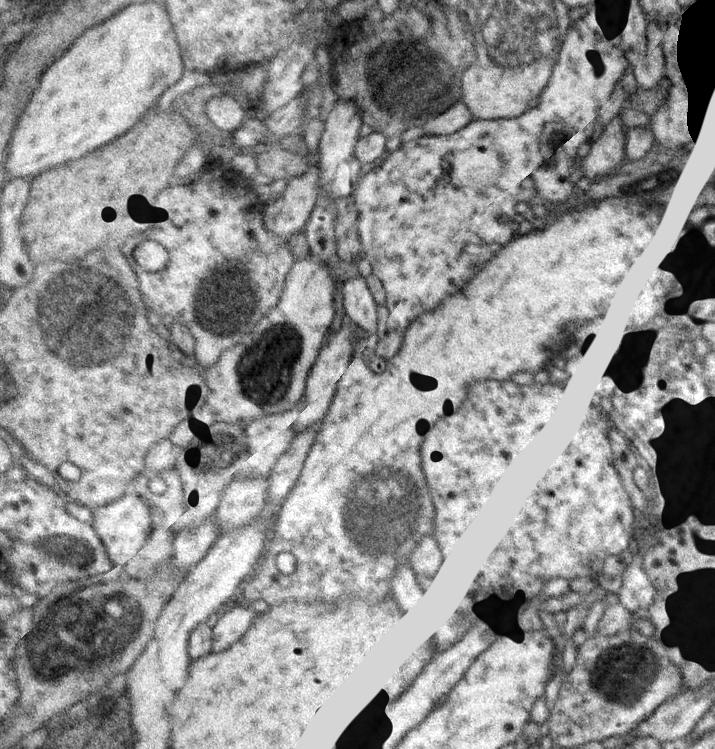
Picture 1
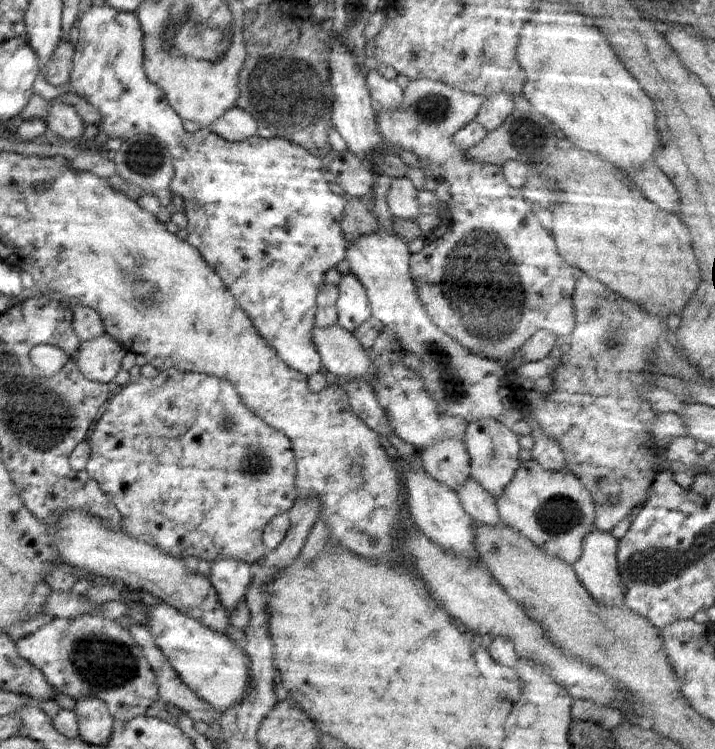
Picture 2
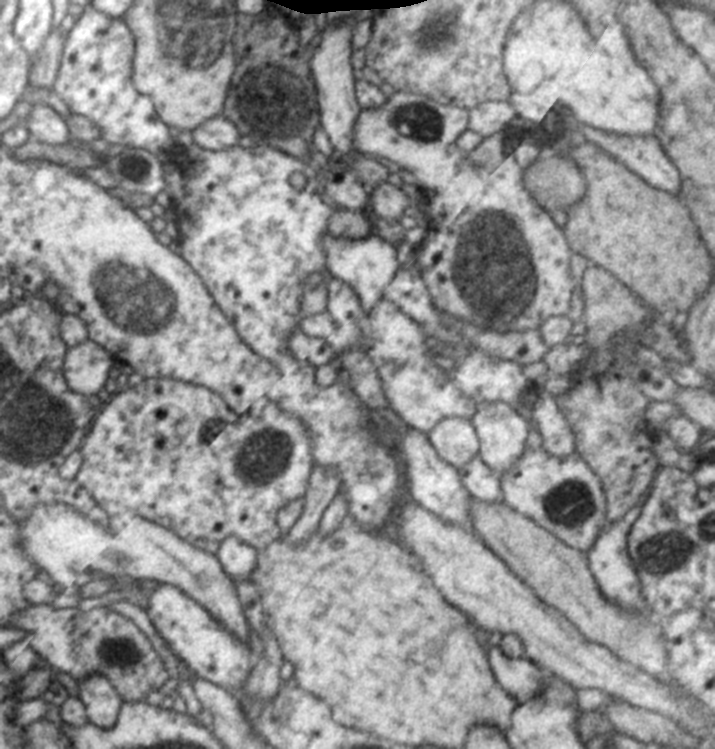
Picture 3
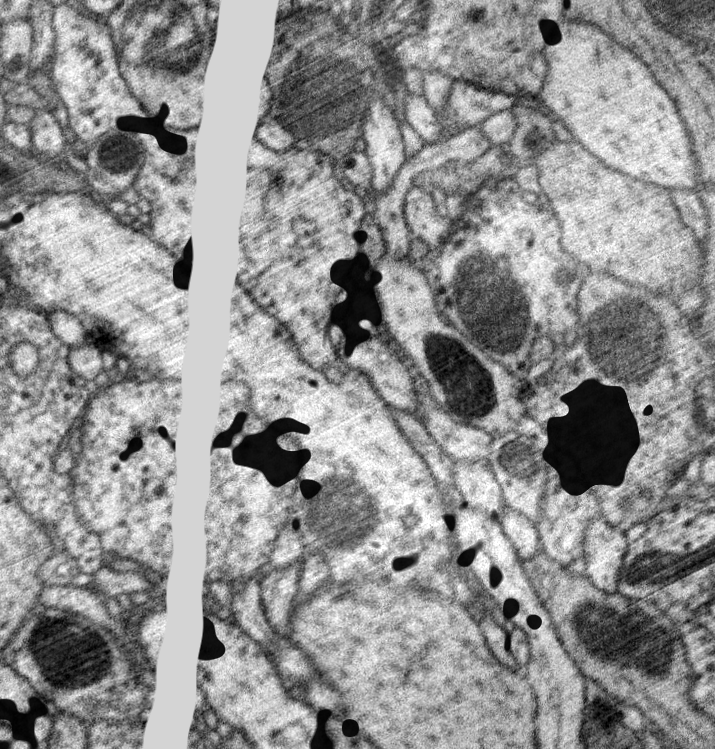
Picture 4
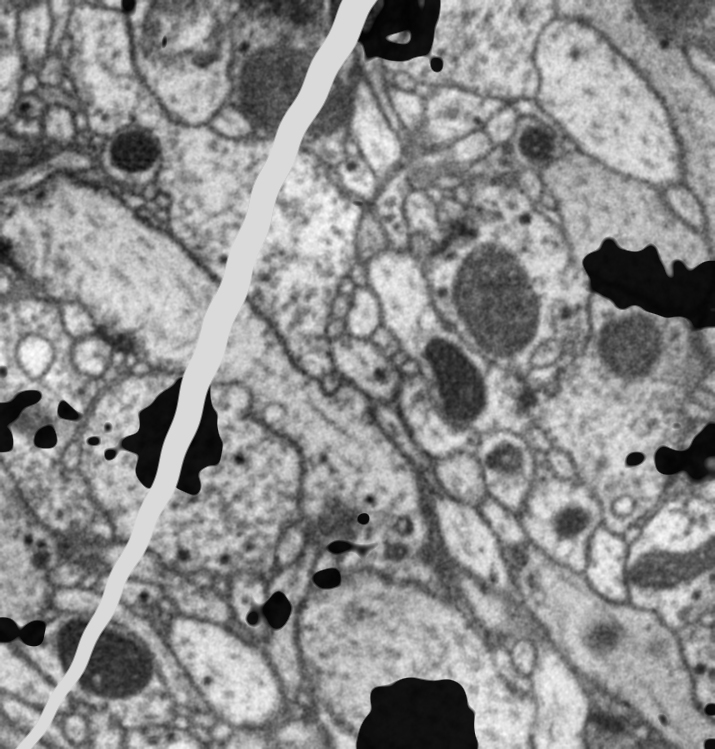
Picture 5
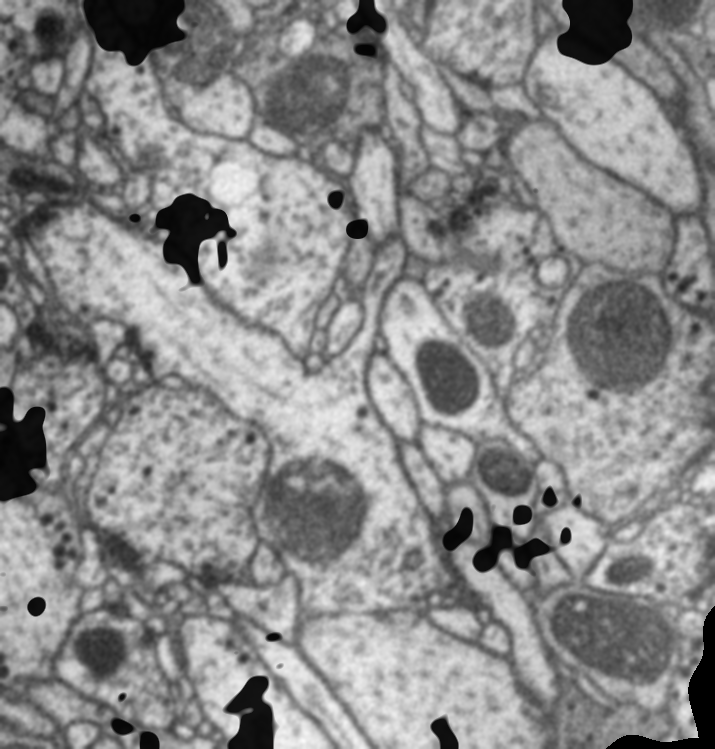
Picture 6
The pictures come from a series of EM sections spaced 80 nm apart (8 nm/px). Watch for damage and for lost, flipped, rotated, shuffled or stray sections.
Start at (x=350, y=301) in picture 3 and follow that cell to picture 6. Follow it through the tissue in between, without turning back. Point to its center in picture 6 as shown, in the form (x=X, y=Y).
(x=348, y=318)

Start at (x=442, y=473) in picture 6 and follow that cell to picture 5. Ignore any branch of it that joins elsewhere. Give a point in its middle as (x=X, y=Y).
(x=433, y=434)

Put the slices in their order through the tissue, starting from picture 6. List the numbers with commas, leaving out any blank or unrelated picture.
6, 1, 4, 5, 2, 3

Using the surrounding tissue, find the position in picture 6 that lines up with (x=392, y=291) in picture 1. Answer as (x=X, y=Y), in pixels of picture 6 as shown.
(x=311, y=310)

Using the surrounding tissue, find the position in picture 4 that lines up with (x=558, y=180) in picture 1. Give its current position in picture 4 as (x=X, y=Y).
(x=105, y=178)

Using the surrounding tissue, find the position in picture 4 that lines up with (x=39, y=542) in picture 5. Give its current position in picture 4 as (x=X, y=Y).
(x=24, y=542)

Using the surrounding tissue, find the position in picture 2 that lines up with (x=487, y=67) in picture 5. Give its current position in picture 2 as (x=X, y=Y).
(x=473, y=60)

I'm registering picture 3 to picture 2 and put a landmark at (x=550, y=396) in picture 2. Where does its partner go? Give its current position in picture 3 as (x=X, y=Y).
(x=560, y=384)

